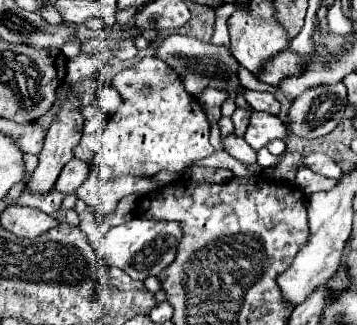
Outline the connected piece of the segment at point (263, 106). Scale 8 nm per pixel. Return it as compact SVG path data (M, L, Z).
M169 34L161 42L157 42L157 40L149 42L149 48L155 52L155 56L159 60L163 60L167 66L177 70L179 76L183 76L185 90L195 98L201 96L205 88L217 88L217 90L227 92L227 94L241 94L255 110L265 110L269 114L279 112L279 102L275 100L273 94L253 92L253 90L247 90L241 86L239 76L237 76L239 62L231 56L231 50L227 46L215 46L211 42L203 42L203 40L197 40L191 36L183 36L183 34Z

